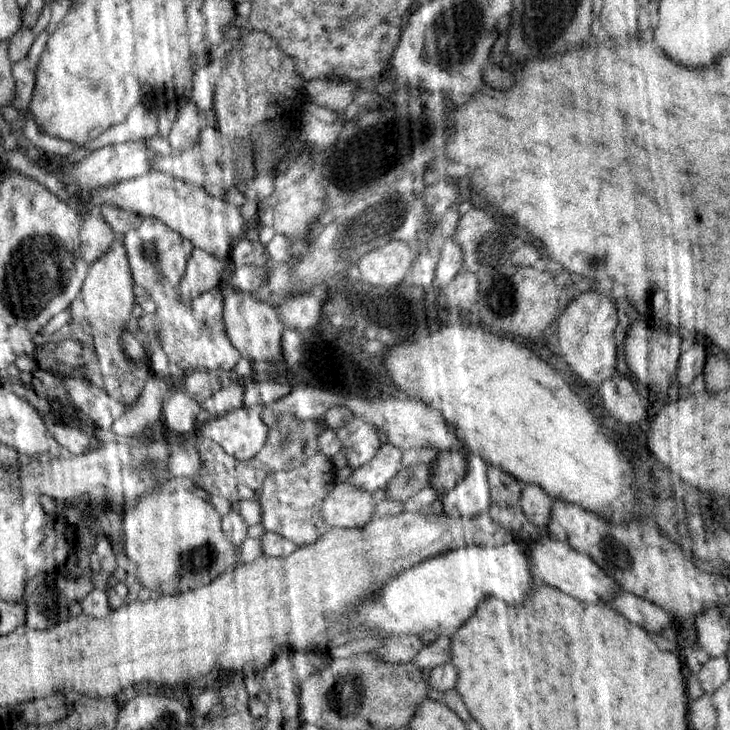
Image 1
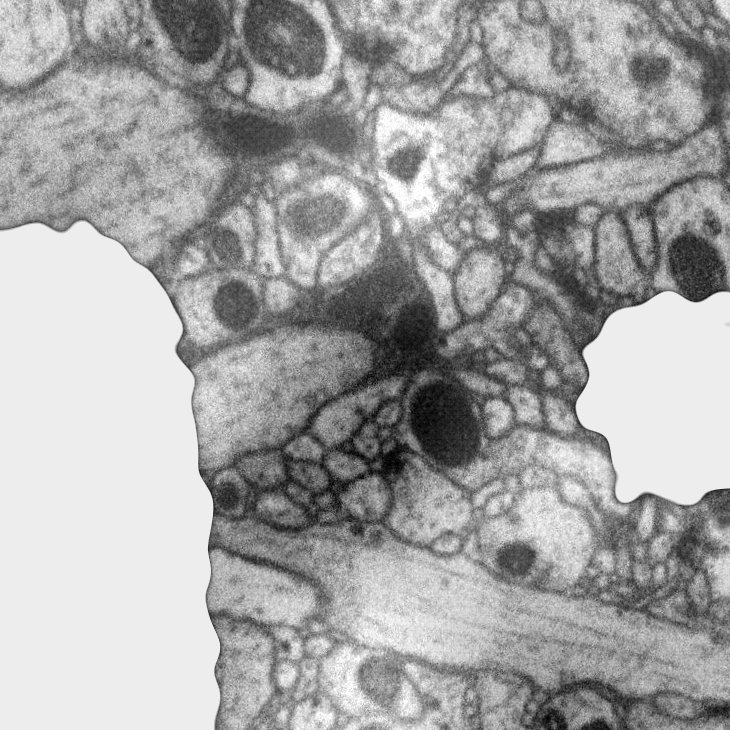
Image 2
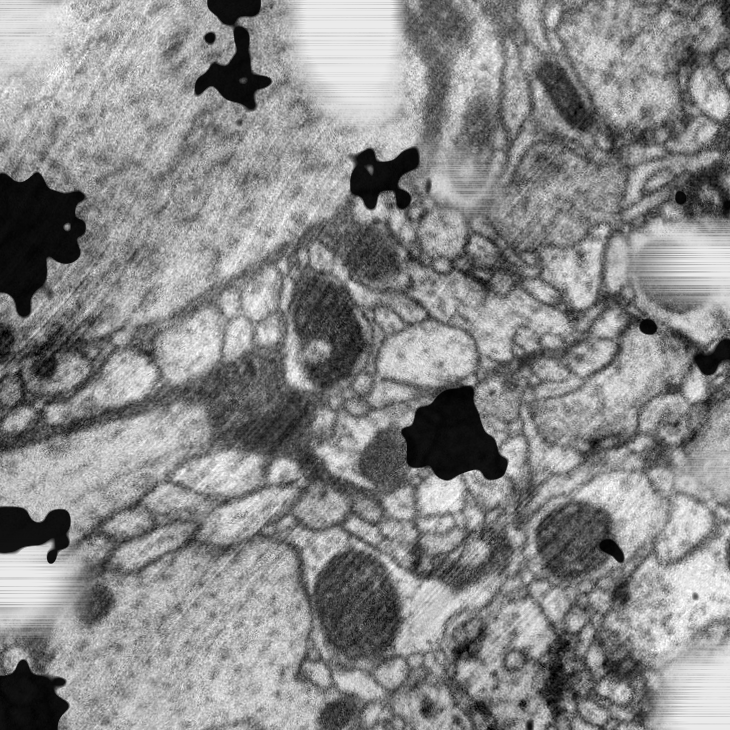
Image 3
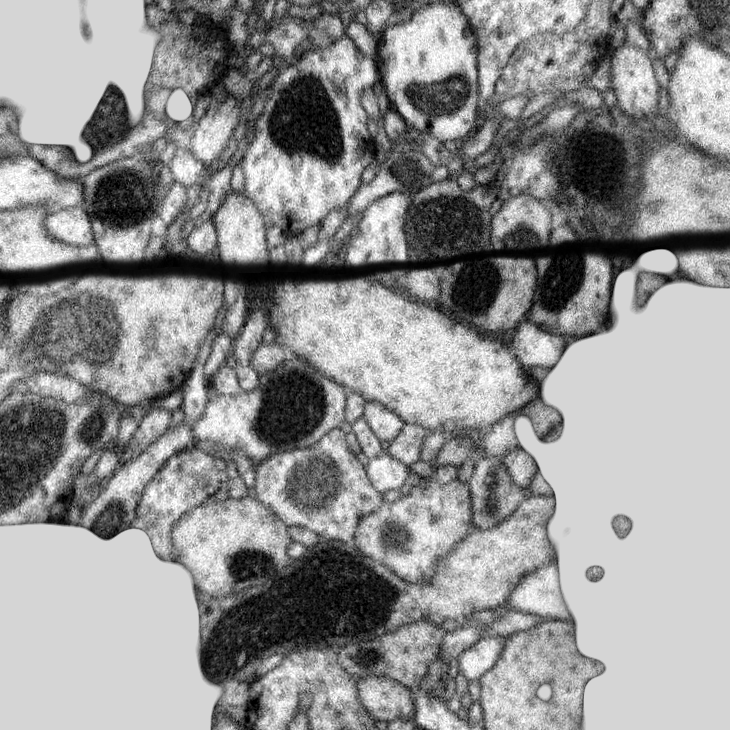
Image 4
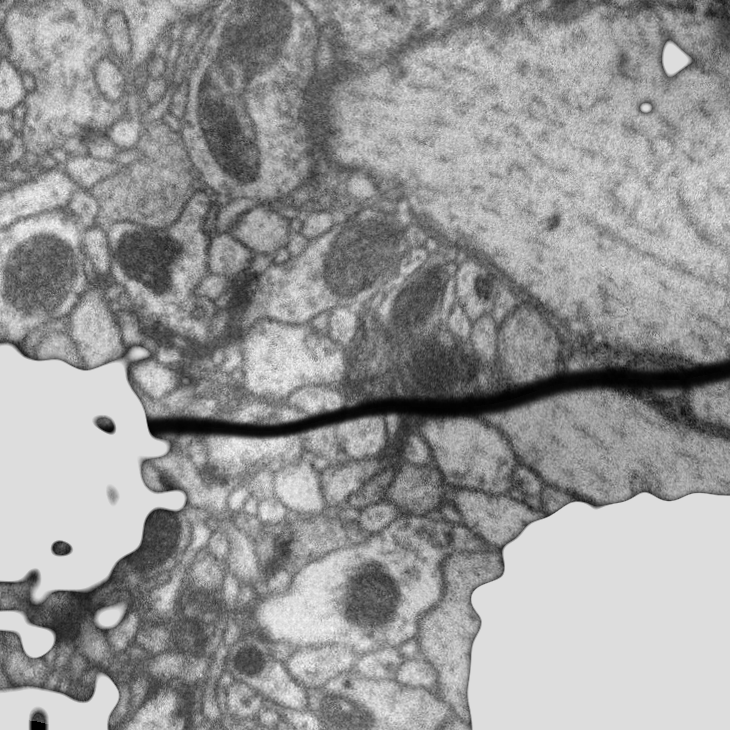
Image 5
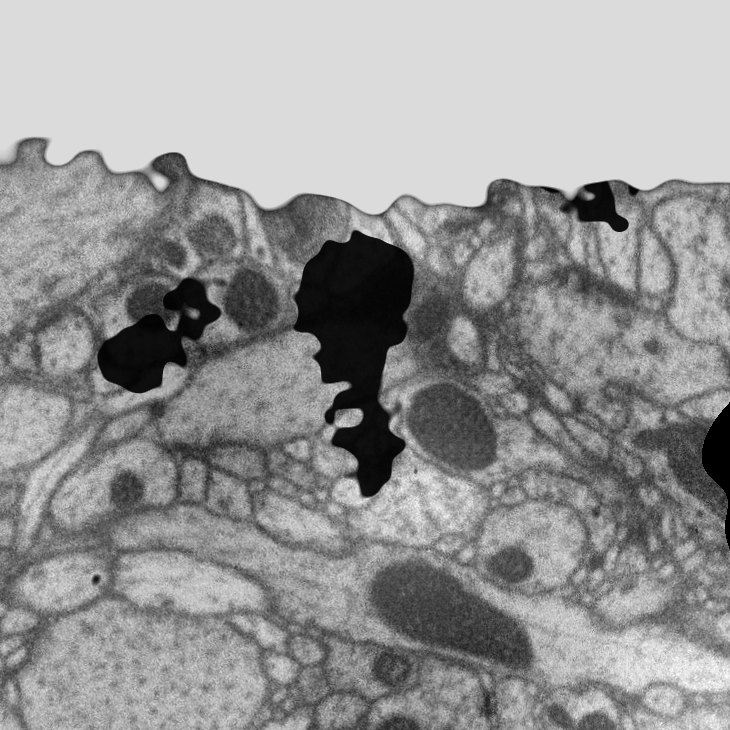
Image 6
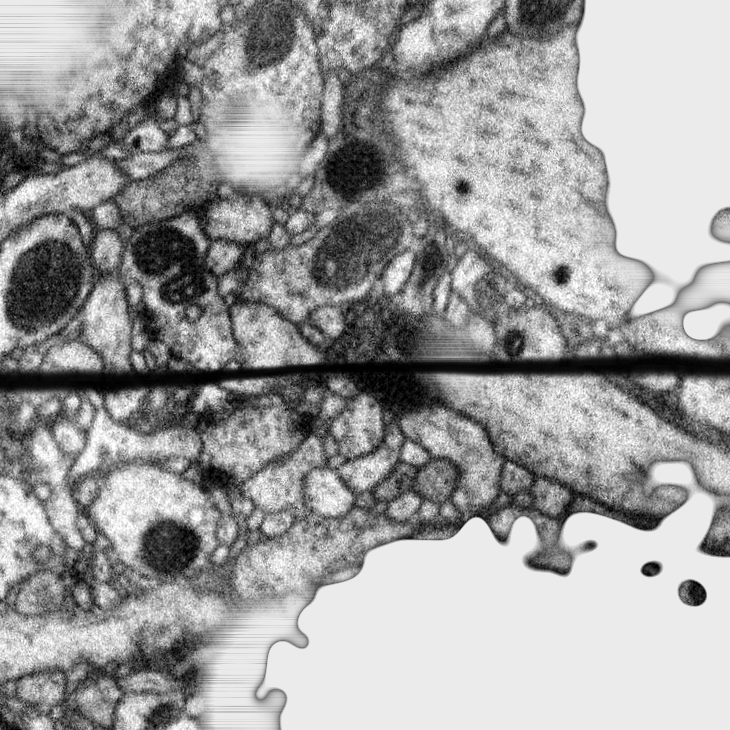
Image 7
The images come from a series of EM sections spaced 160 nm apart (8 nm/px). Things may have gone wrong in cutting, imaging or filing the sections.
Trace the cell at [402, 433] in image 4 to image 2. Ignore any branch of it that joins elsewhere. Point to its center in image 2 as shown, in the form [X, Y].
[345, 466]

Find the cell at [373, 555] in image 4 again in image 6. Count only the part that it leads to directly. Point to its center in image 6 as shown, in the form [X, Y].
[285, 518]

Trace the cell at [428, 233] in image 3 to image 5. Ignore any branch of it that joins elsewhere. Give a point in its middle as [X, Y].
[261, 231]

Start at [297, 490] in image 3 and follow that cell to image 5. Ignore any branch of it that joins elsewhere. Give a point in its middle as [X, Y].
[502, 523]

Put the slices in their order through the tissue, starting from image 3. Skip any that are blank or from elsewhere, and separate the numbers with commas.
3, 5, 7, 1, 2, 6, 4

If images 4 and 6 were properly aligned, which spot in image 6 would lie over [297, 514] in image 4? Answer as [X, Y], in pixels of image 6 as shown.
[449, 521]

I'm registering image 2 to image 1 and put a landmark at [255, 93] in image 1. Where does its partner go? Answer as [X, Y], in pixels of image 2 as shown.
[467, 79]

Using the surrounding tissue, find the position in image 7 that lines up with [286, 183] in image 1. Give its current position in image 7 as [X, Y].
[295, 177]

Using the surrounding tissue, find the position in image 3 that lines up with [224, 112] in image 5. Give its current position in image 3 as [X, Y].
[480, 106]

